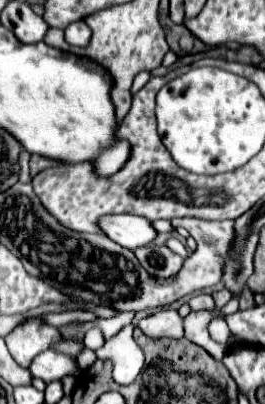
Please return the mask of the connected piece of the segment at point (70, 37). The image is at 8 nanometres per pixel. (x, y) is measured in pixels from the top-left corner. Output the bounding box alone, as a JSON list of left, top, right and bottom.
[65,20,91,47]

